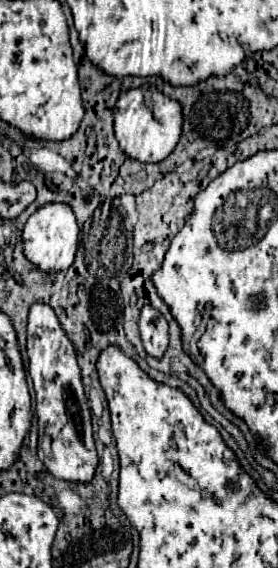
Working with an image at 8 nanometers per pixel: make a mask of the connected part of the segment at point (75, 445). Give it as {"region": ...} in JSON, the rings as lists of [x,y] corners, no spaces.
{"region":[[[34,303],[28,313],[28,359],[30,377],[36,391],[36,417],[38,417],[38,457],[46,469],[66,481],[90,483],[98,455],[92,439],[90,409],[82,387],[80,367],[76,363],[76,351],[66,337],[54,309],[46,303]]]}

